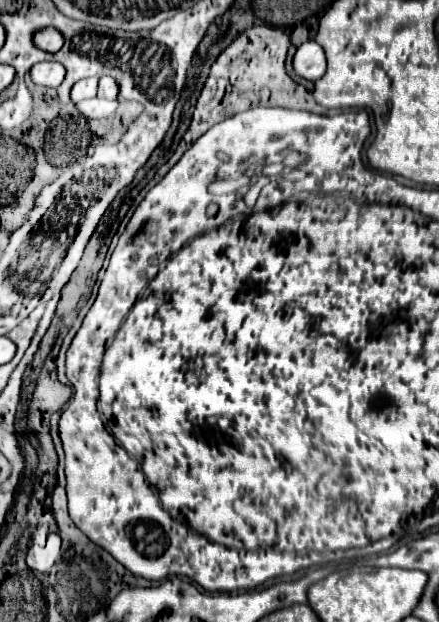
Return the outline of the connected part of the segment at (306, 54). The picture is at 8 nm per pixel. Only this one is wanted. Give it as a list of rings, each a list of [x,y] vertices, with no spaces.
[[[307,41],[295,51],[295,55],[293,55],[293,71],[299,77],[303,77],[307,81],[317,81],[319,77],[325,75],[325,69],[327,69],[325,53],[315,41]]]

